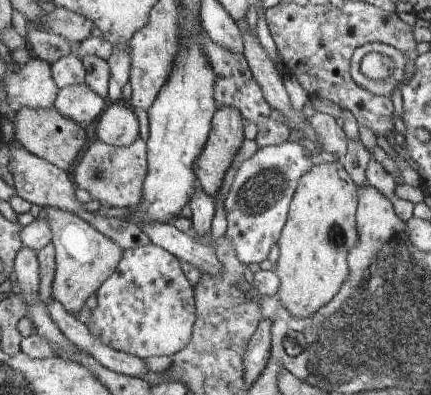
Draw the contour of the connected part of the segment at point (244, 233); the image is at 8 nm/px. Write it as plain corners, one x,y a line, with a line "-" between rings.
286,141
279,145
260,147
238,168
223,206
227,218
225,234
232,238
240,262
248,265
268,258
270,248
282,236
286,214
290,214
290,200
294,200
299,181
312,167
304,148
296,141

